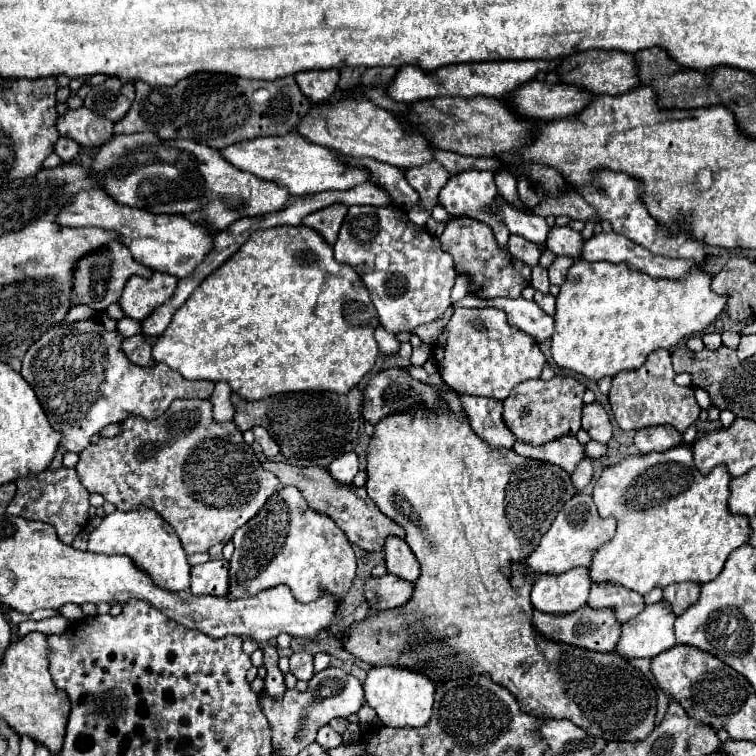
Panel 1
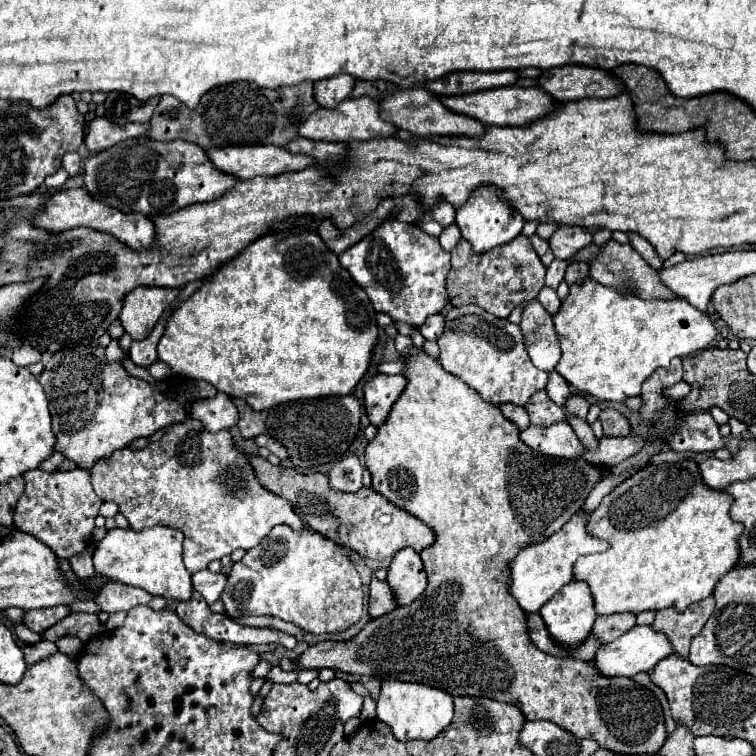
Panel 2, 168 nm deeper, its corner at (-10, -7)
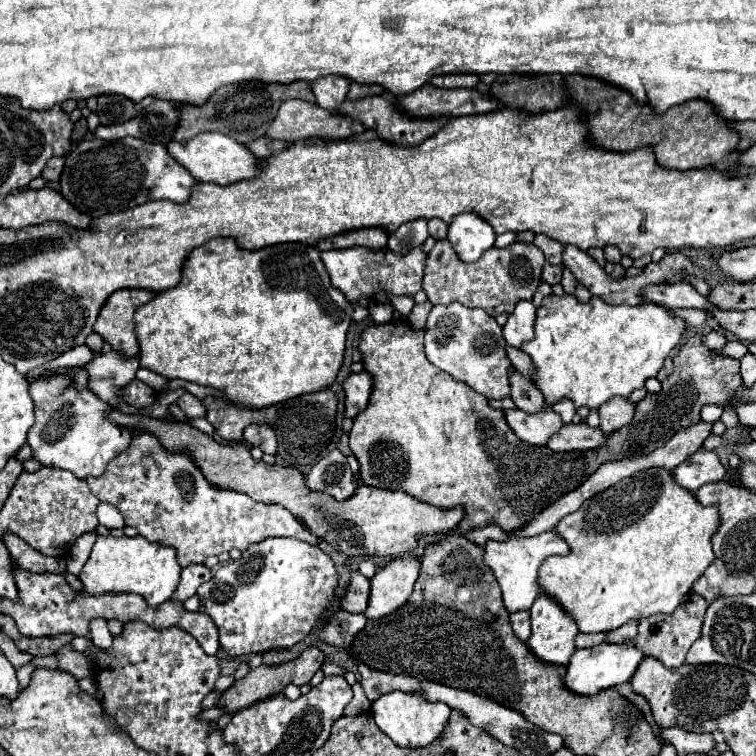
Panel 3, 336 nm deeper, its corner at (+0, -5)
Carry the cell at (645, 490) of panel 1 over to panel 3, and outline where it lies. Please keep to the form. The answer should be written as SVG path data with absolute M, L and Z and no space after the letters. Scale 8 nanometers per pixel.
M649 469L597 493L557 523L555 533L567 541L571 553L547 557L539 569L537 583L545 595L565 609L581 633L605 633L631 619L639 621L657 613L671 613L691 591L701 571L713 563L711 537L717 523L715 505L703 507L697 503L691 491L673 483L671 471Z

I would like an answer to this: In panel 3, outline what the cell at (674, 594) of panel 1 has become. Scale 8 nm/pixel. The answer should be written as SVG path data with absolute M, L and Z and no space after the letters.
M689 593L673 613L653 615L649 619L641 619L639 621L639 635L637 635L637 649L641 649L649 657L659 659L665 667L683 665L689 647L701 635L701 625L703 625L705 611L707 611L705 599L701 599L701 595L697 595L697 593Z

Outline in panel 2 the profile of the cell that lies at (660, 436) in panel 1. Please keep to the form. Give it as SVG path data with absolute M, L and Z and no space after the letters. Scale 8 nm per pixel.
M635 435L635 437L623 437L623 439L615 439L615 437L601 437L599 439L599 451L591 453L587 451L587 459L593 465L607 465L613 467L625 459L629 459L631 455L639 453L645 447L645 439Z

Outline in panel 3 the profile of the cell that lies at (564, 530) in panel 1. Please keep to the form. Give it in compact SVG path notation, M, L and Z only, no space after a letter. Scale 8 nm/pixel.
M545 531L541 535L525 537L525 539L509 539L509 541L493 541L489 539L485 545L485 563L491 567L493 577L497 579L501 593L503 593L503 605L509 613L531 609L531 603L535 597L539 597L541 589L537 587L537 571L543 559L549 555L567 555L569 547L567 543L555 535L553 531Z

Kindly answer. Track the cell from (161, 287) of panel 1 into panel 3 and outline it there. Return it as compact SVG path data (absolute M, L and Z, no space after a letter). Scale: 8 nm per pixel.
M119 289L115 291L99 311L93 331L103 337L105 343L119 351L123 357L137 357L139 343L135 339L133 313L137 307L149 303L157 293L145 289Z

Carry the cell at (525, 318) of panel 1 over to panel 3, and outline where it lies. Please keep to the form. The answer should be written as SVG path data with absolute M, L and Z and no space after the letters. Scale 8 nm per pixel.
M521 301L509 315L507 323L503 325L505 341L513 347L521 347L521 343L533 339L535 319L537 319L537 307L531 301Z

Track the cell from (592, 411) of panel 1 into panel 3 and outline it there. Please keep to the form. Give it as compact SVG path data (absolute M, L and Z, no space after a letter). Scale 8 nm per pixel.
M613 397L609 403L599 407L599 417L601 417L601 431L605 435L621 429L633 419L635 403L631 403L627 397Z

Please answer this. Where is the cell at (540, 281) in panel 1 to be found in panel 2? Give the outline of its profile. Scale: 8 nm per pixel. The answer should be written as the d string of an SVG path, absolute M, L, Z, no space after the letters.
M555 259L555 261L547 267L547 279L545 279L545 285L551 287L551 289L557 289L557 285L563 281L565 269L567 269L567 263L565 263L563 259Z

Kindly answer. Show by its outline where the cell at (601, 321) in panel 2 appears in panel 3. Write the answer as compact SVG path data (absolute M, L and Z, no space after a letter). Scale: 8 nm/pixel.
M551 295L545 297L543 305L537 311L535 339L523 343L521 349L533 361L533 383L543 393L549 407L559 403L561 399L571 399L575 409L583 405L587 409L599 409L611 397L629 397L633 389L643 387L649 377L655 377L657 371L663 367L665 357L671 353L673 347L679 345L685 329L687 327L683 319L671 317L669 309L657 303L643 303L637 307L611 307L595 297L583 305L571 295Z

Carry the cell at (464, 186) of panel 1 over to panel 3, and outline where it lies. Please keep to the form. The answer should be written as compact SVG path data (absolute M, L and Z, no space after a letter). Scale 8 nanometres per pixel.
M463 213L463 215L457 215L457 219L453 219L453 223L449 225L447 241L453 245L453 249L455 249L455 253L457 253L457 257L461 261L475 263L487 249L493 247L493 243L495 243L495 231L477 213Z

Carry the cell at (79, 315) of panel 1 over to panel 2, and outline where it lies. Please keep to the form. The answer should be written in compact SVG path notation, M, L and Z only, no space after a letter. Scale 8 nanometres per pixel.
M21 347L21 349L3 349L3 355L7 355L11 361L15 361L21 367L27 367L31 363L39 363L43 353L35 347Z

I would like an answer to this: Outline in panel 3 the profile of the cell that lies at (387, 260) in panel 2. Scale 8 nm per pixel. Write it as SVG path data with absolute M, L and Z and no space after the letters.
M353 247L353 249L341 249L341 251L323 251L321 261L331 277L333 287L337 287L351 303L357 303L361 297L375 295L377 291L391 291L395 295L407 295L413 297L417 291L421 291L421 279L427 255L423 249L413 249L407 255L397 255L389 249L371 251L365 247Z

